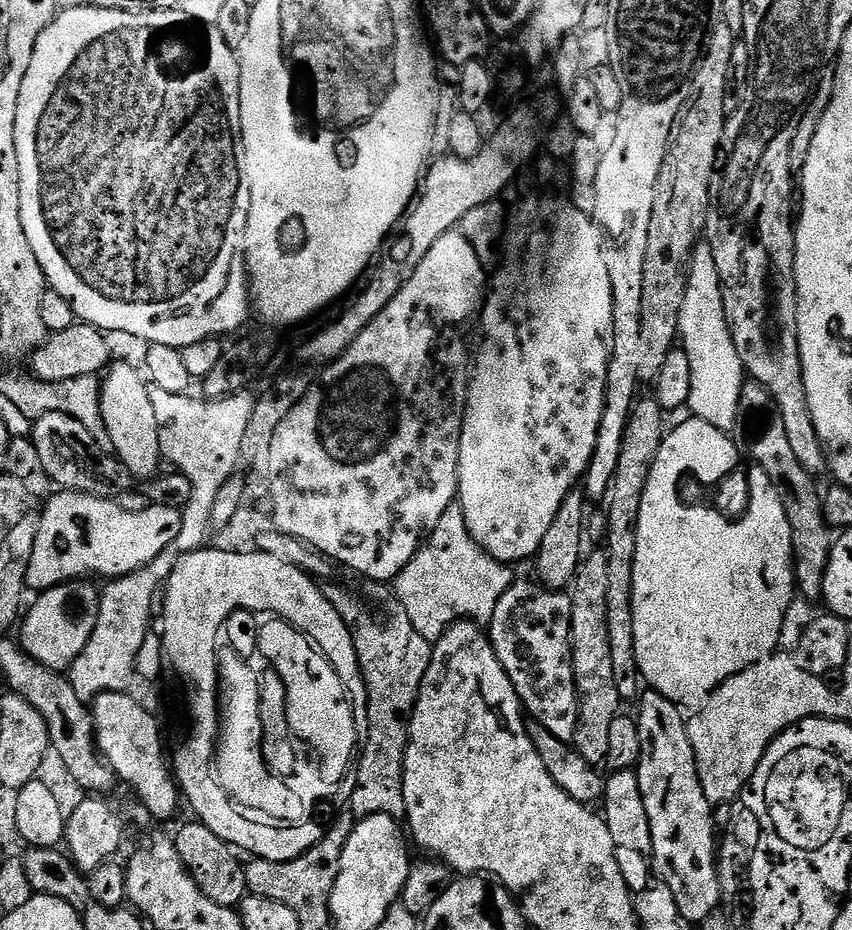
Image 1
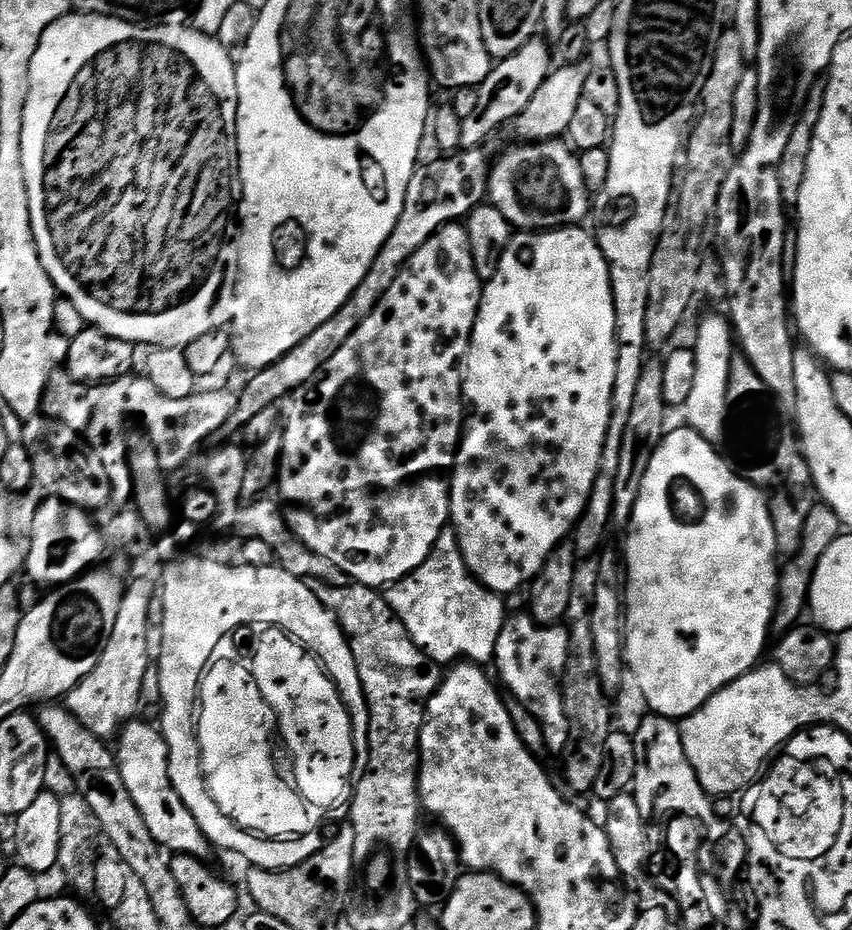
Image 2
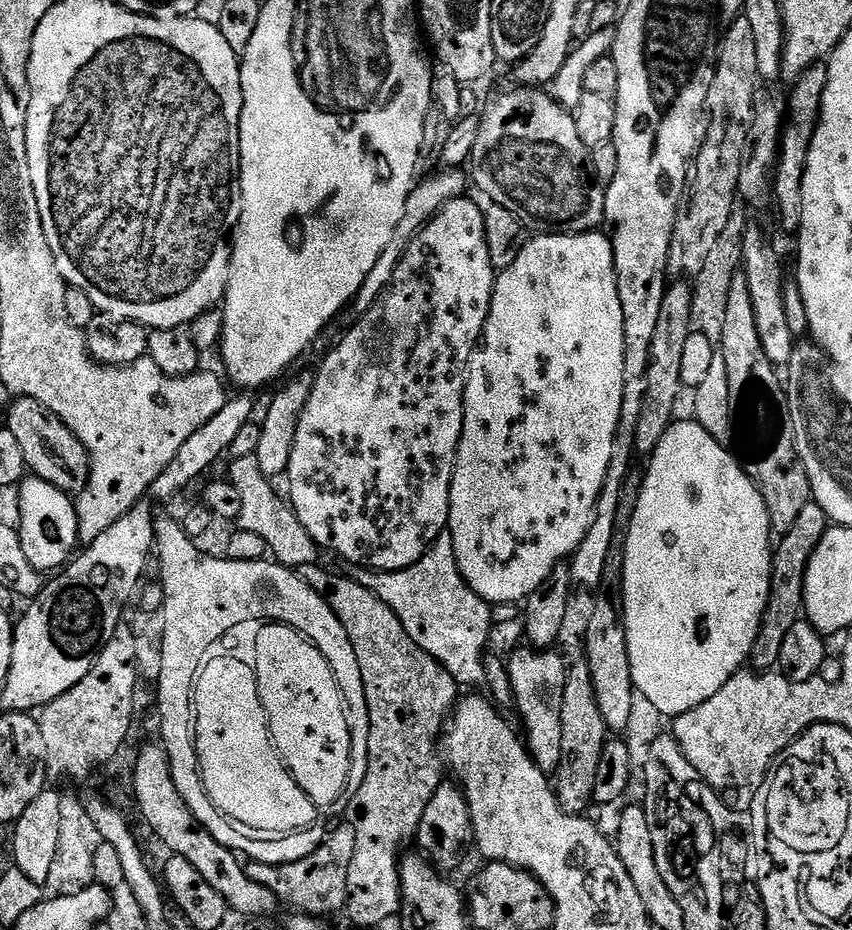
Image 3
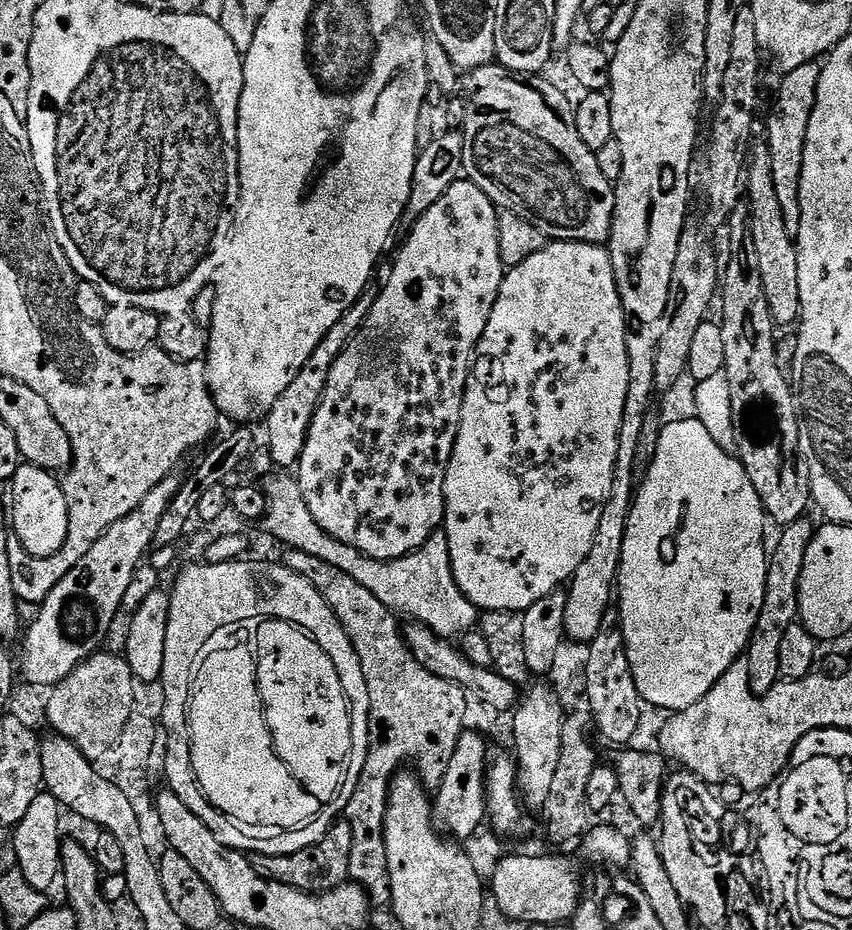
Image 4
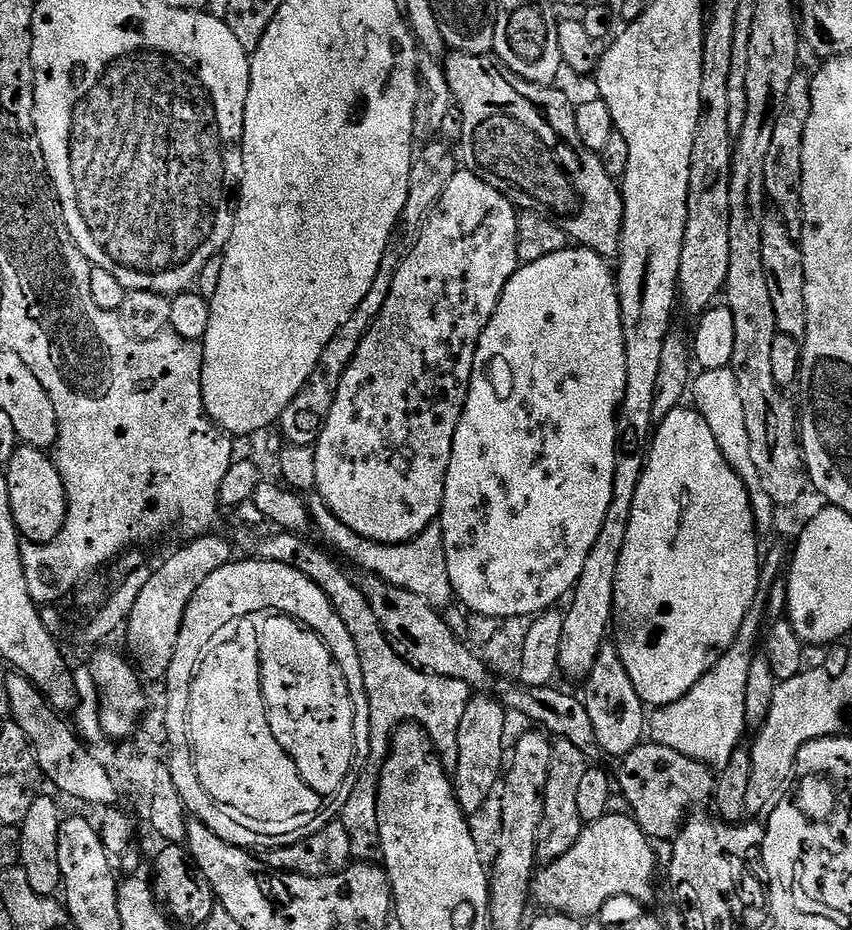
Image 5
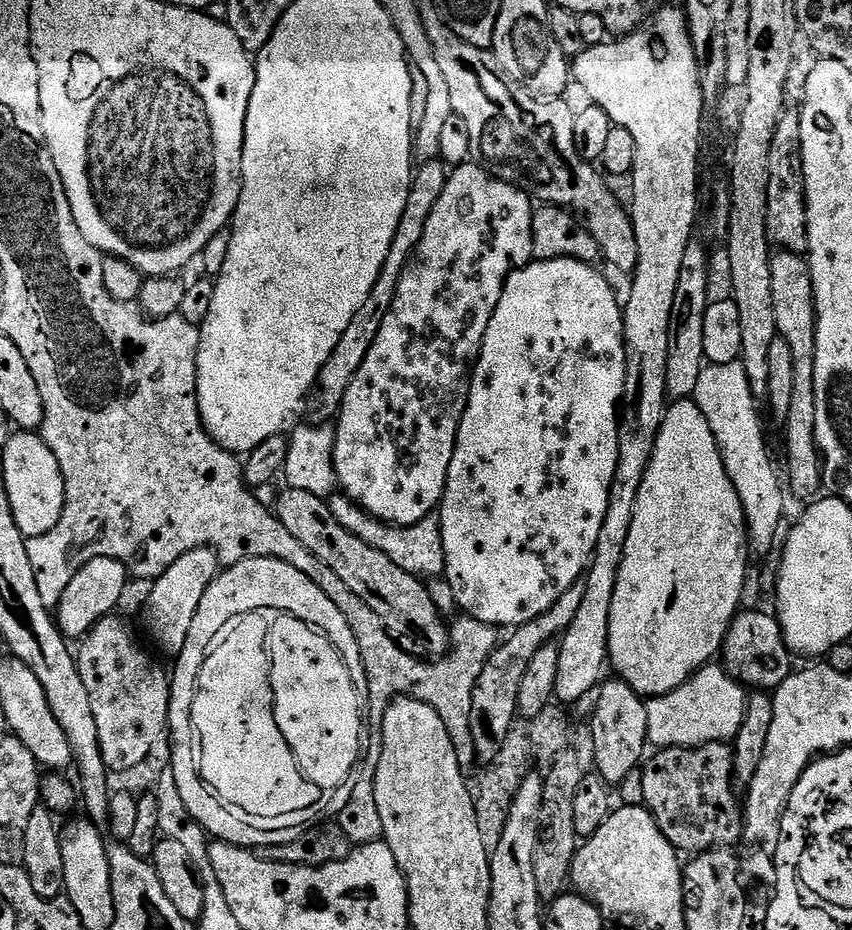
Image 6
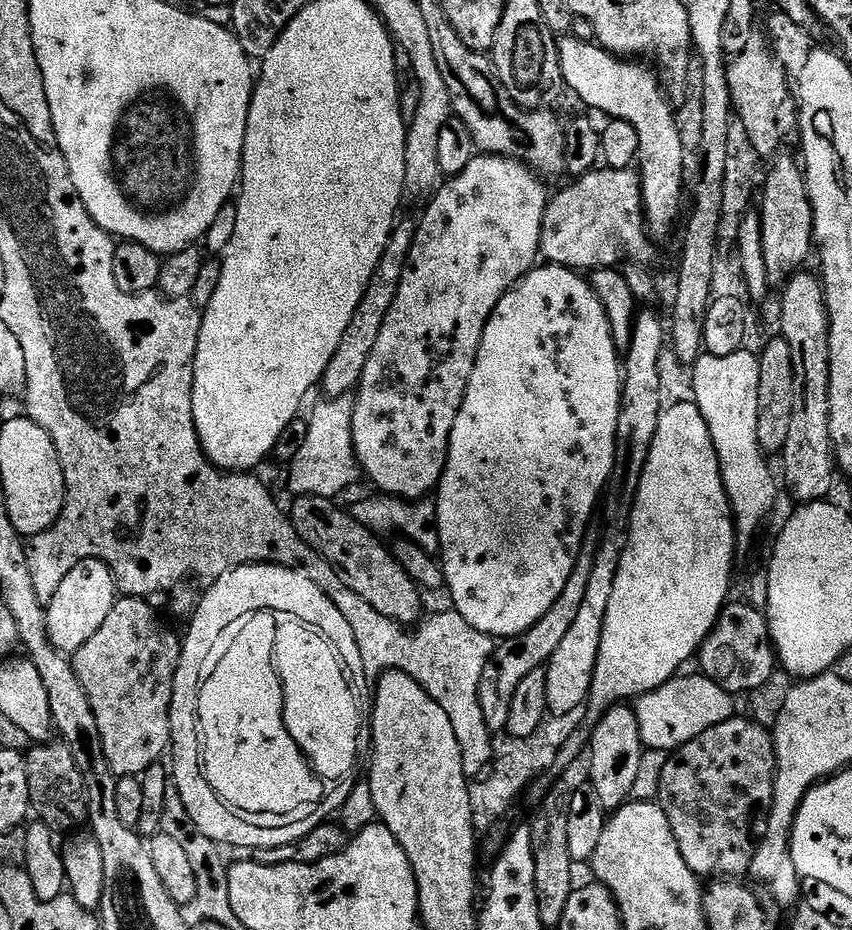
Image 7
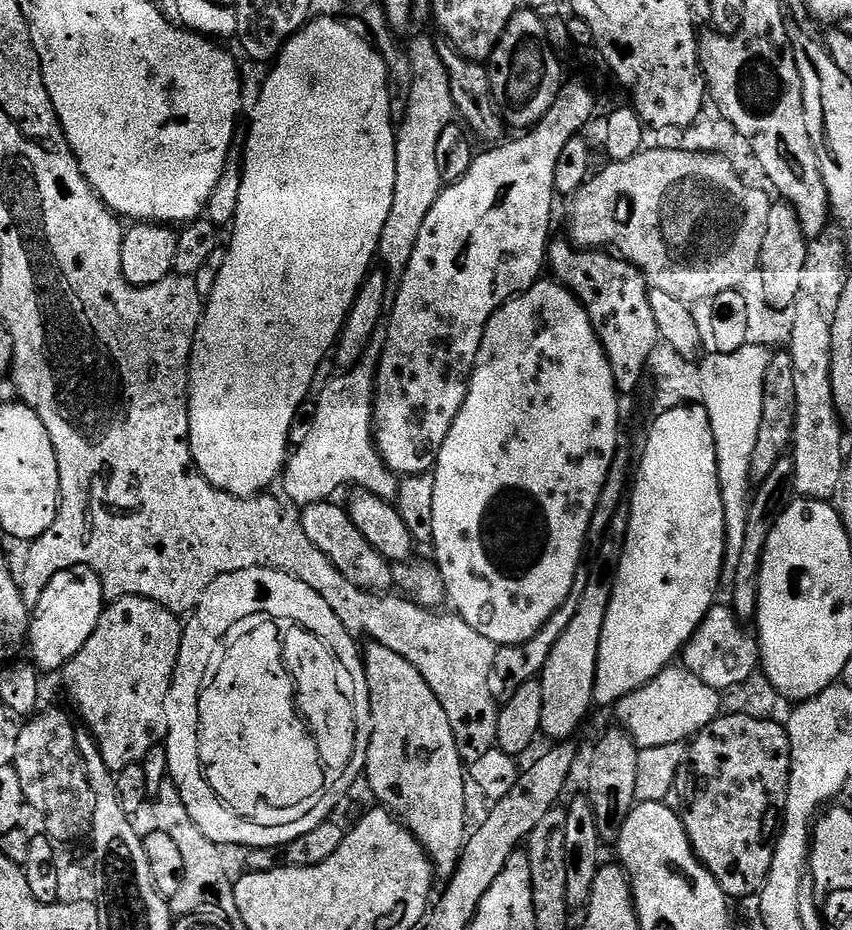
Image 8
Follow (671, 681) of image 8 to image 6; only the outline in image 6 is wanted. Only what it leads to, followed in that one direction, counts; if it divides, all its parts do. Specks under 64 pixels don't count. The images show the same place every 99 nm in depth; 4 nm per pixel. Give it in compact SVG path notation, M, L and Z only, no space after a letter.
M716 662L699 668L685 684L647 701L646 730L653 749L697 748L713 742L735 739L744 722L746 690Z

